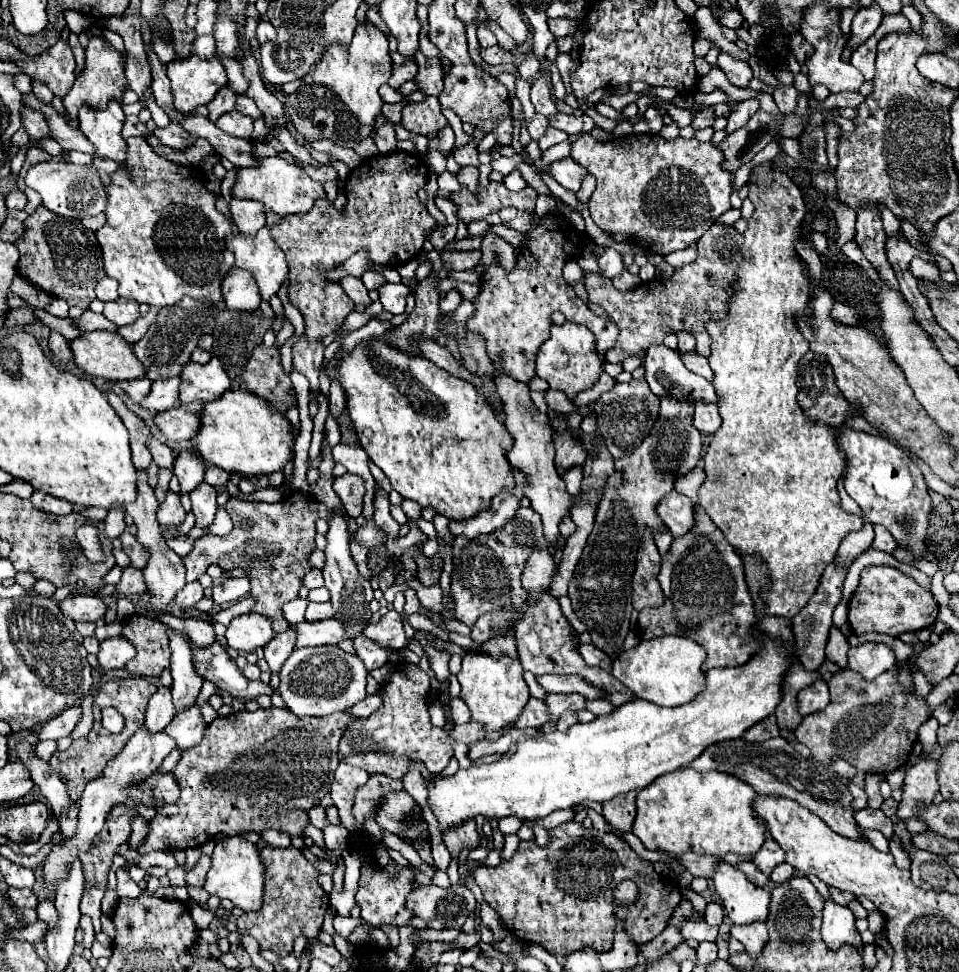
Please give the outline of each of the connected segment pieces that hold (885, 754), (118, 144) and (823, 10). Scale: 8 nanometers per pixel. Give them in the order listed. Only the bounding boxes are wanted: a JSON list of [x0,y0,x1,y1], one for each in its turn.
[[794,670,930,774],[80,100,126,162],[800,4,864,92]]

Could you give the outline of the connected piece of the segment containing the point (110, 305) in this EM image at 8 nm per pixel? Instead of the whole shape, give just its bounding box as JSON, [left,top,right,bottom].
[104,298,140,326]

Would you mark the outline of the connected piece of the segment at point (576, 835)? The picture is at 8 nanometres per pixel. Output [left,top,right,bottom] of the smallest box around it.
[474,822,682,956]

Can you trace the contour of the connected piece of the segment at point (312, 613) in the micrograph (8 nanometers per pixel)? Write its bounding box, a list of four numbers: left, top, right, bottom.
[306,602,334,622]

